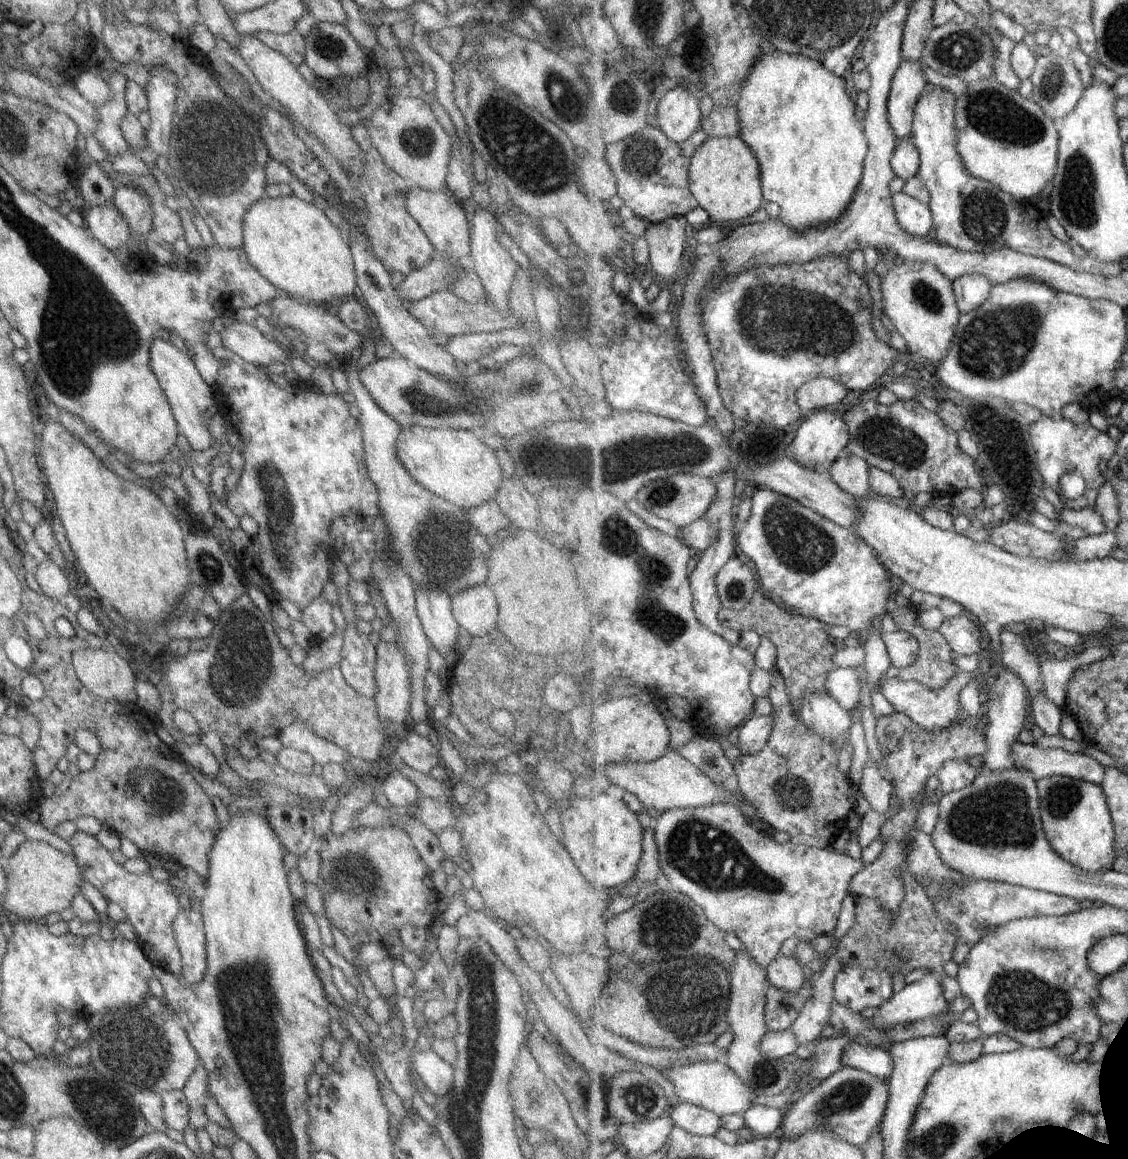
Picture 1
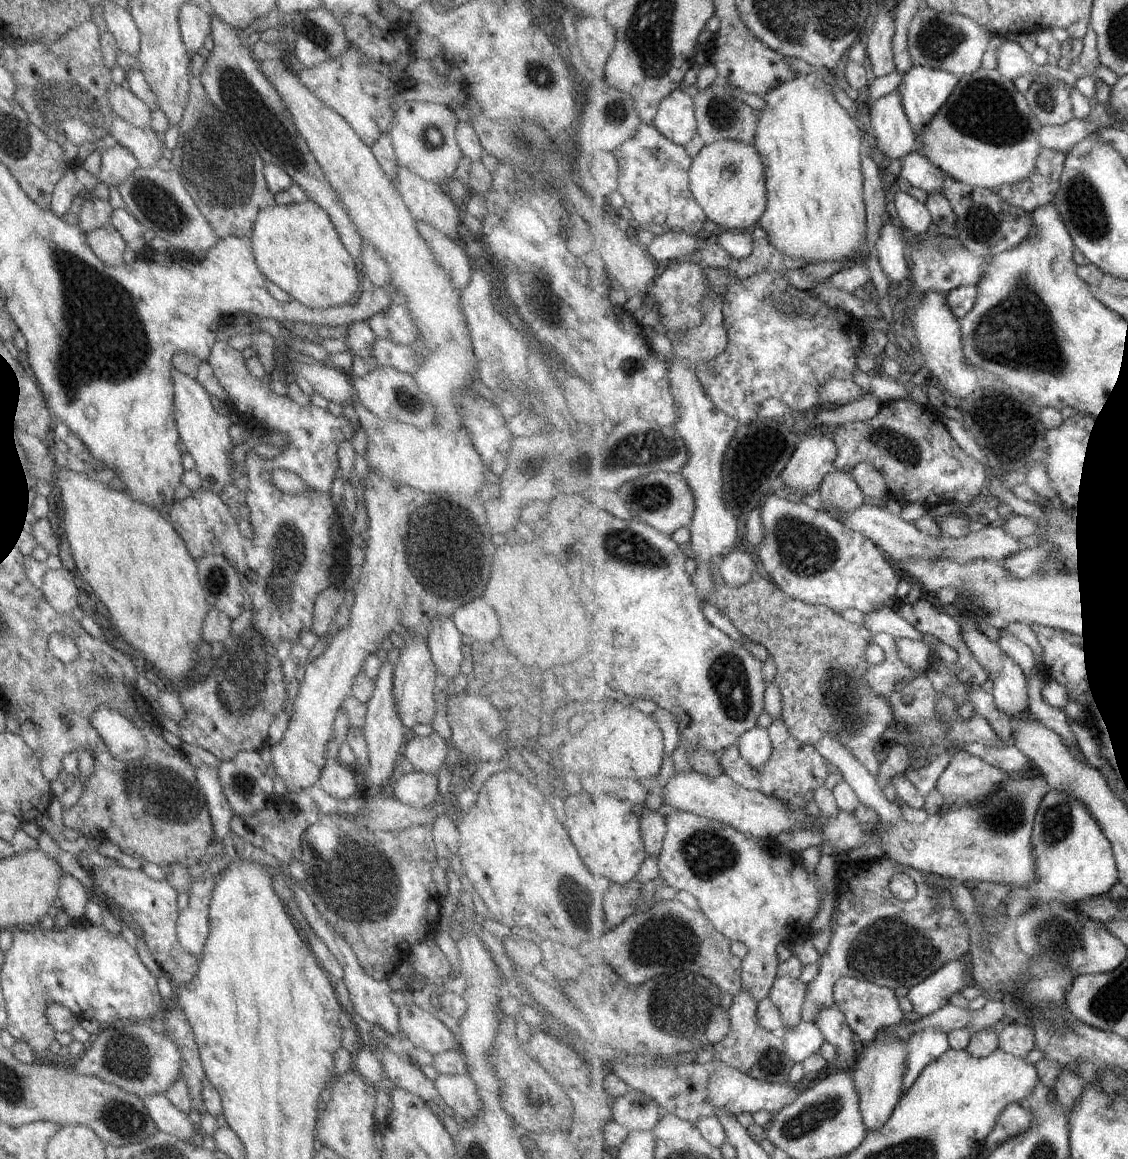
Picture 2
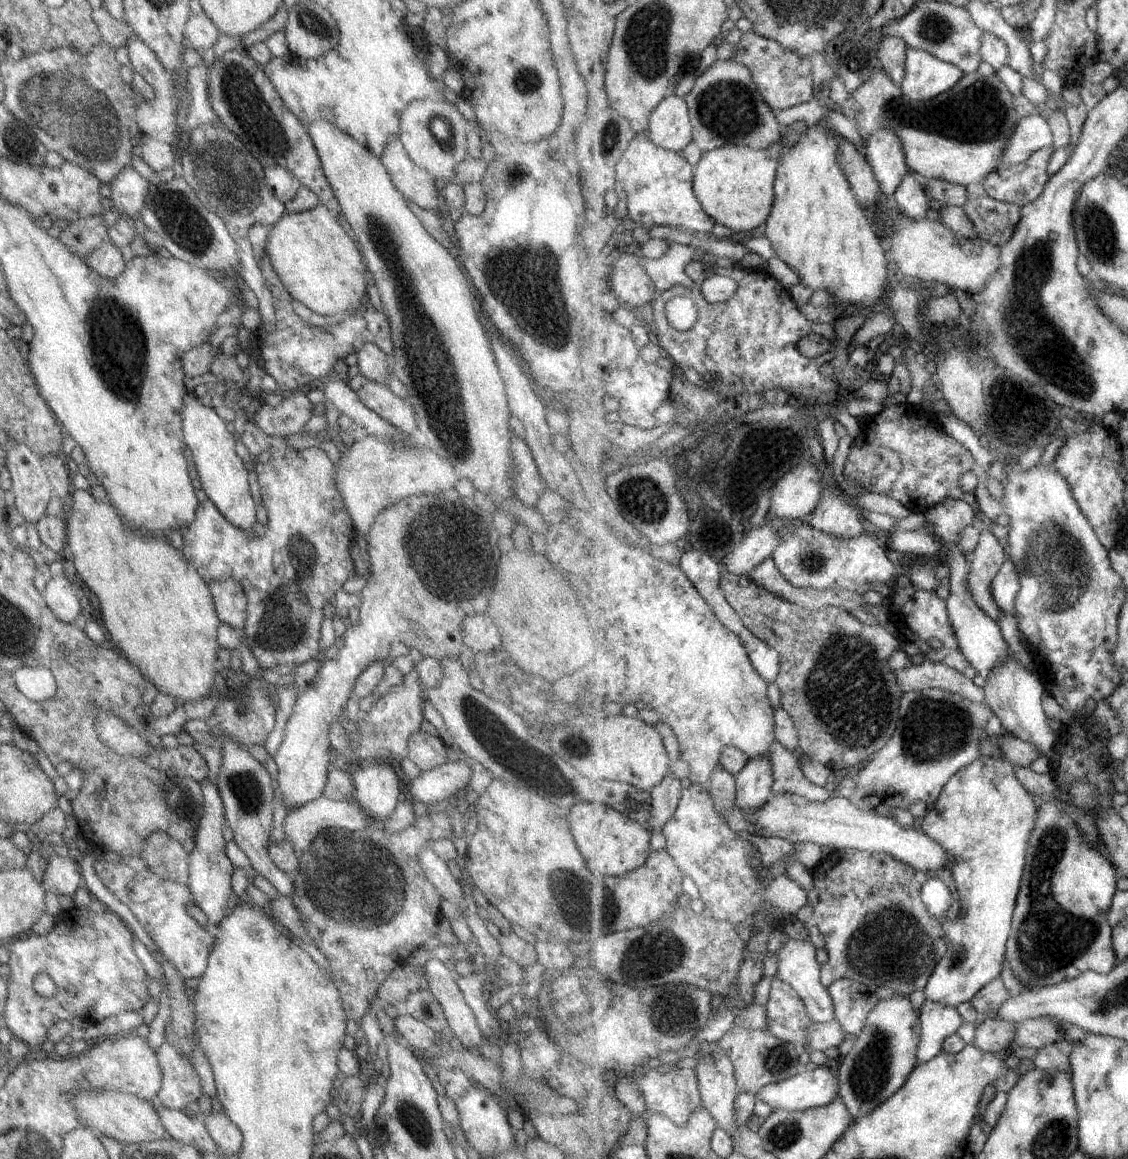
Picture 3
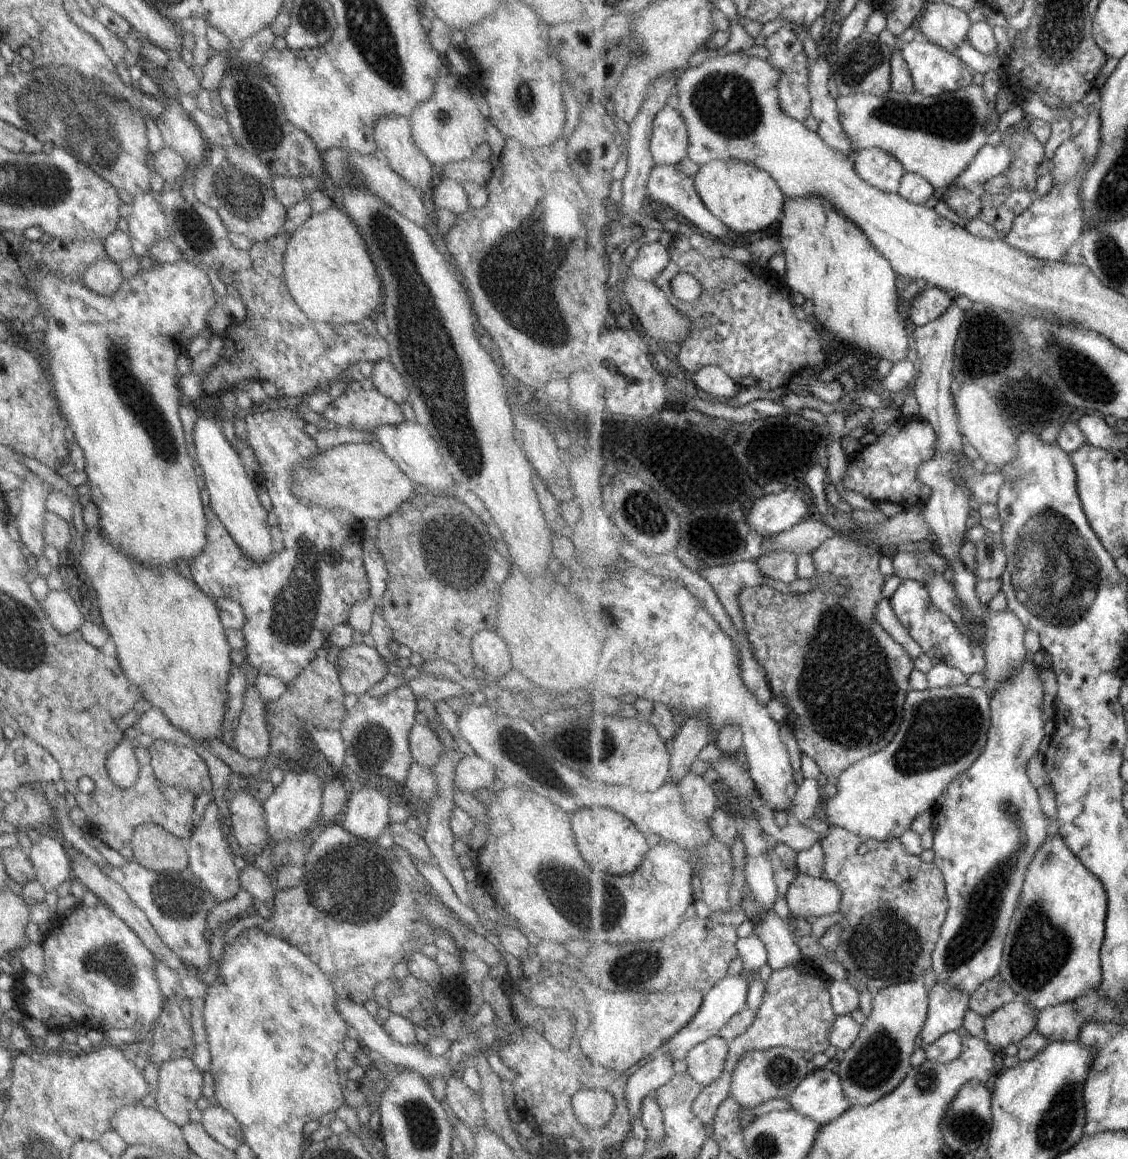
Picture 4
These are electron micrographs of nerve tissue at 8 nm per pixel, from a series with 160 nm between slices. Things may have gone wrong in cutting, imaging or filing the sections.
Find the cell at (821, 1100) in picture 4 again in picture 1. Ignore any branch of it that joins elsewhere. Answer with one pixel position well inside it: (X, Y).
(713, 1085)

